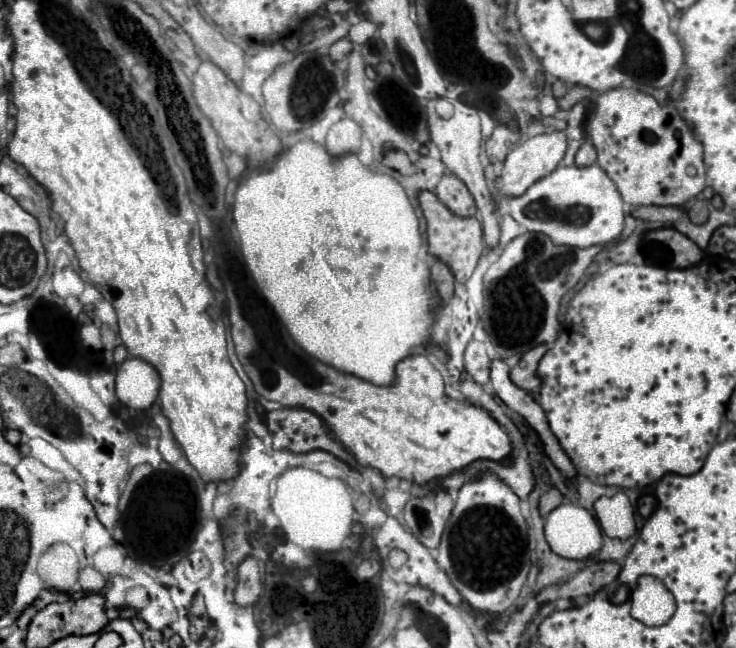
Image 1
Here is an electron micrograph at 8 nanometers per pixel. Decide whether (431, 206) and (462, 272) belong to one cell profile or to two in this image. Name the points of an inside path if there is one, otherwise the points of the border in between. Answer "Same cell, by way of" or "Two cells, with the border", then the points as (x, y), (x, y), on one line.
Same cell, by way of (439, 239)

